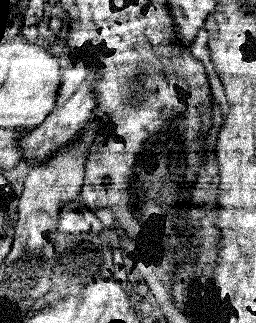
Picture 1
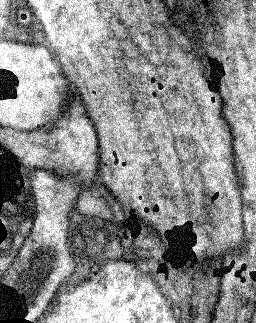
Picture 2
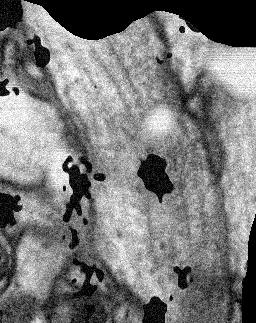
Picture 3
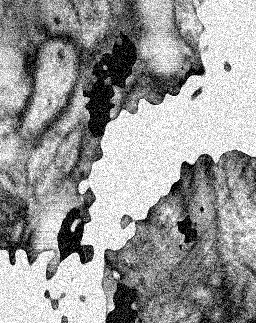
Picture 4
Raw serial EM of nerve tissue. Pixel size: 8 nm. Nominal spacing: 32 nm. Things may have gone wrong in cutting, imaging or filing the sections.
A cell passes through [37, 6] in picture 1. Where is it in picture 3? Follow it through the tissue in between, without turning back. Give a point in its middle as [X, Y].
[10, 53]

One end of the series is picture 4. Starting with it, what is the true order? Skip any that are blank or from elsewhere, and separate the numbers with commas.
4, 1, 3, 2

